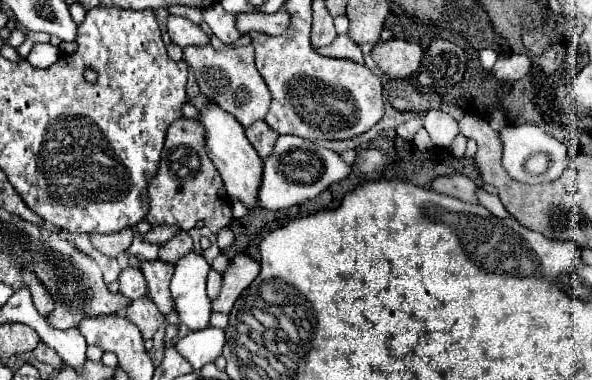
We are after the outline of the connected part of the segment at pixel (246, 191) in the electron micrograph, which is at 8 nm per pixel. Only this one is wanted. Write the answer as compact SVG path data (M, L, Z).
M211 104L207 110L201 110L199 124L207 132L207 152L209 152L209 158L213 160L213 164L217 166L217 170L225 182L227 194L233 200L239 200L243 206L255 208L257 206L257 192L261 188L263 160L255 152L255 148L249 144L243 126L237 124L237 120L233 116L229 116L217 104Z

